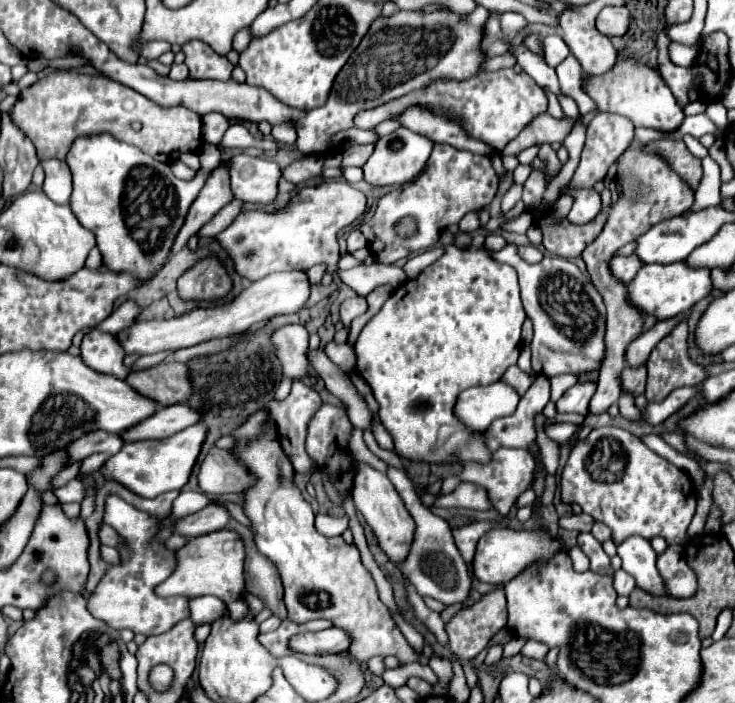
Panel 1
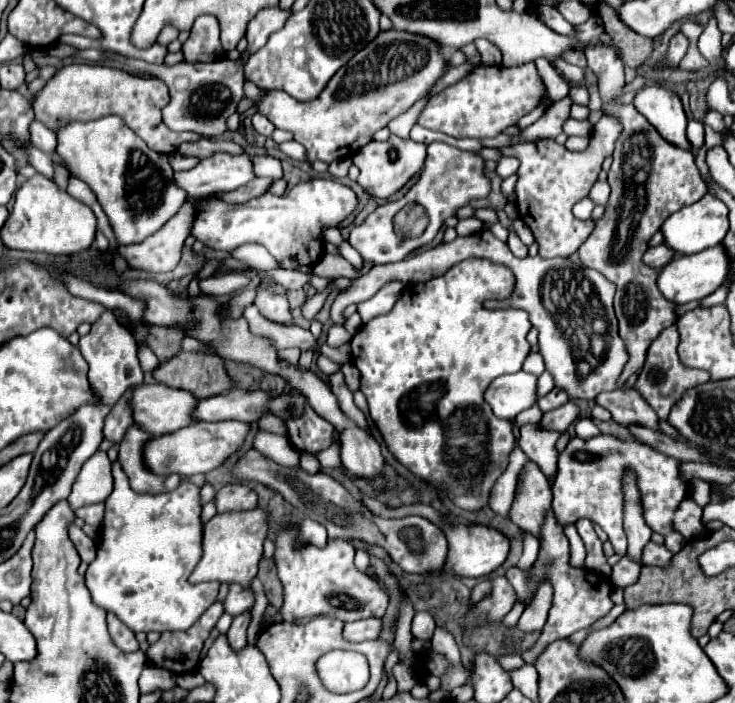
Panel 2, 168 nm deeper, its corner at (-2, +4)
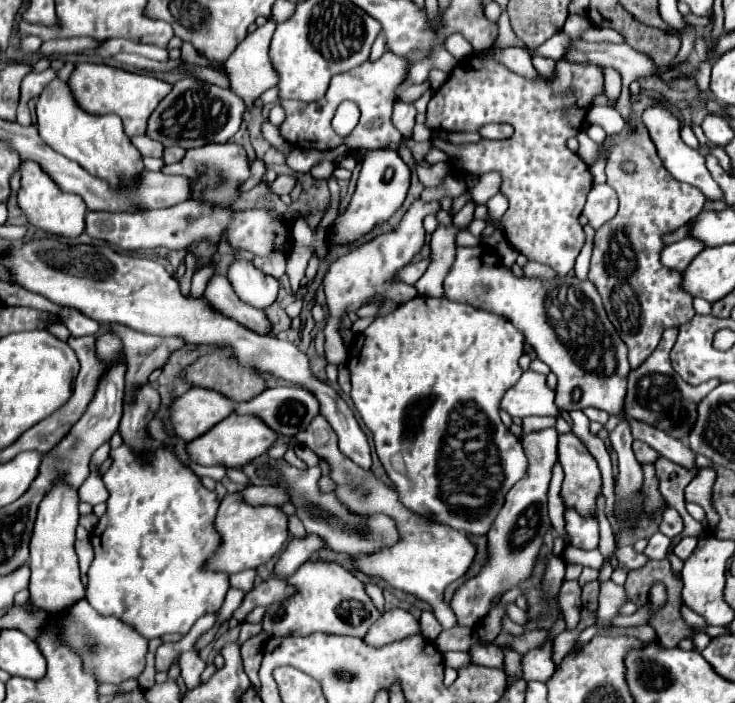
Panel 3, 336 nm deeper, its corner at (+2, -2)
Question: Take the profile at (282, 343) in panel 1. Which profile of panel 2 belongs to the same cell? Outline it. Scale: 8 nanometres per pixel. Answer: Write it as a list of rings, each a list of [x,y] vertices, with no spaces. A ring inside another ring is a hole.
[[[258,293],[254,305],[258,311],[270,319],[270,321],[280,321],[280,325],[294,325],[288,299],[284,295],[270,295],[270,293]]]

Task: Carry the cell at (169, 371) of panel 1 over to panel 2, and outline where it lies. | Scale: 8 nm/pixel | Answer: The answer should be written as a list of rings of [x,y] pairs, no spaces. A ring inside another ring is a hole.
[[[180,351],[152,371],[152,377],[168,387],[190,391],[196,399],[220,395],[230,389],[222,359],[214,353]]]

